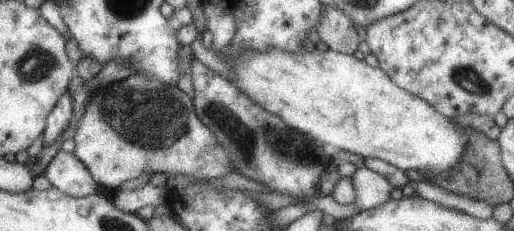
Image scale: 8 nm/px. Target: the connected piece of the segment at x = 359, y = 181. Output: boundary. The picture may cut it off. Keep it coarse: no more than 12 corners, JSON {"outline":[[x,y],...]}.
{"outline":[[366,166],[352,178],[360,212],[386,203],[395,188]]}

